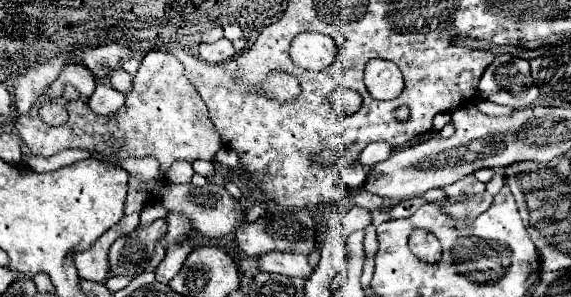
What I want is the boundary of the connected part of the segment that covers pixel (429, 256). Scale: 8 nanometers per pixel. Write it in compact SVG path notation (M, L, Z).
M414 230L410 234L410 250L422 262L430 262L430 264L438 262L440 254L442 254L442 248L440 248L440 242L436 240L436 236L426 230Z

